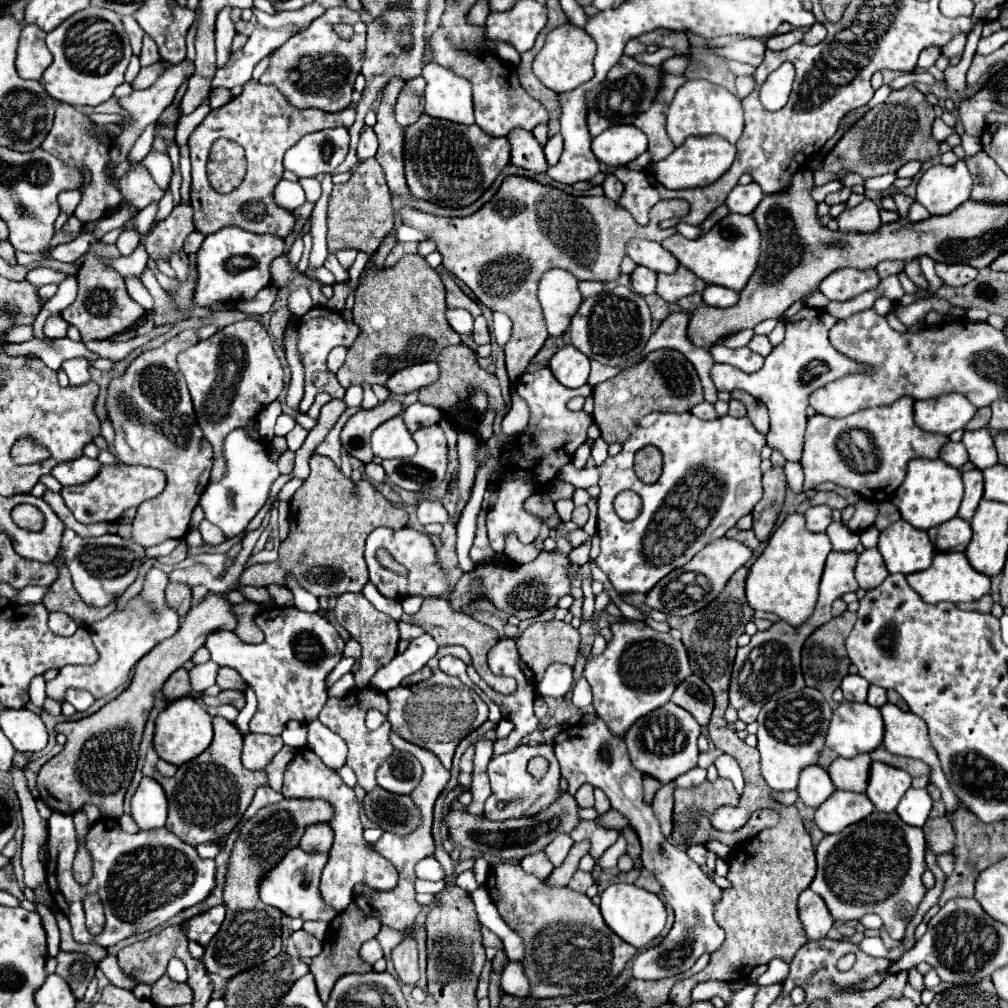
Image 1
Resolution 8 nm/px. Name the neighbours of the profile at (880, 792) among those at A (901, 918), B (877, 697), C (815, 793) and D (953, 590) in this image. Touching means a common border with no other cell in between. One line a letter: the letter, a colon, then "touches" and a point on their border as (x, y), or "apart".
A: touches (884, 811)
B: apart
C: apart
D: apart

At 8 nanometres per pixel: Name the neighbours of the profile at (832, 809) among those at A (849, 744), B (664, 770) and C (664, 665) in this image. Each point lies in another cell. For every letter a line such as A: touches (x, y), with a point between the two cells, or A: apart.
A: apart
B: apart
C: apart

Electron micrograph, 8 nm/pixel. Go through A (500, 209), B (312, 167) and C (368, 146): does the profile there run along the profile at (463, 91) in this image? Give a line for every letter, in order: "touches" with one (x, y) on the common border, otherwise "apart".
A: apart
B: apart
C: apart

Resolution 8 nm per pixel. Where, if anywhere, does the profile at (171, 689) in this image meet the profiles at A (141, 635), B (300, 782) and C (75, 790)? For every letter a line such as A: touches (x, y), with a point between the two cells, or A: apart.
A: apart
B: apart
C: touches (169, 676)

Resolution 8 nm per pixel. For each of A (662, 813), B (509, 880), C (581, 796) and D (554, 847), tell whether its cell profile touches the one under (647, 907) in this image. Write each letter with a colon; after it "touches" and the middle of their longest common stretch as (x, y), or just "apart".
A: apart
B: touches (614, 931)
C: apart
D: apart

